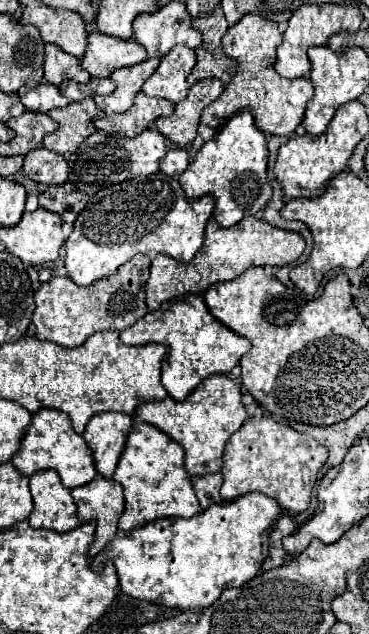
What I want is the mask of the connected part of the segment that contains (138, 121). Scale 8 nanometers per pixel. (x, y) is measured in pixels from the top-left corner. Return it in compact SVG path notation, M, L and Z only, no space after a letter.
M140 91L136 95L132 109L124 111L124 113L110 115L110 117L102 117L100 129L104 129L106 133L124 133L128 137L136 137L138 133L148 129L158 117L172 115L172 113L174 113L172 101L148 97Z

